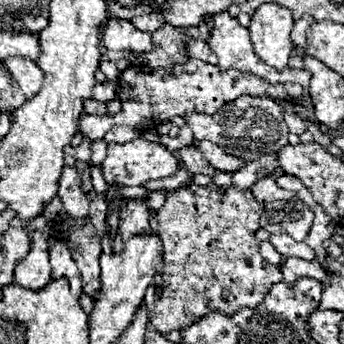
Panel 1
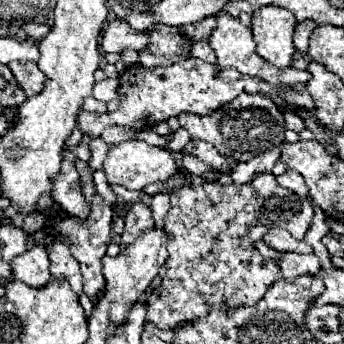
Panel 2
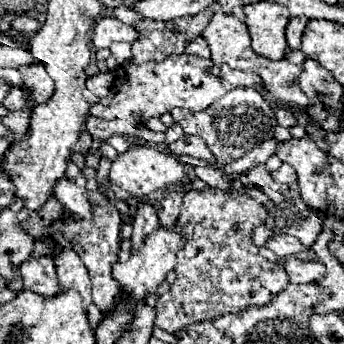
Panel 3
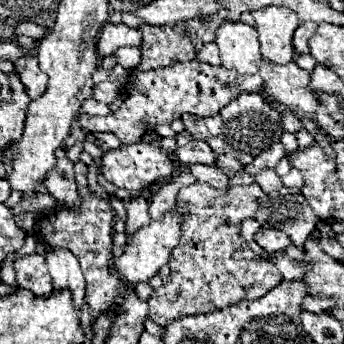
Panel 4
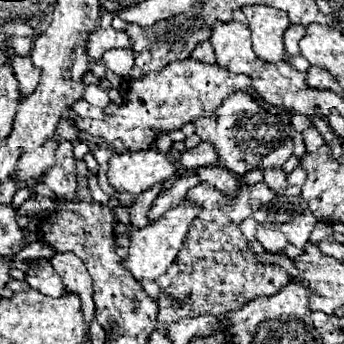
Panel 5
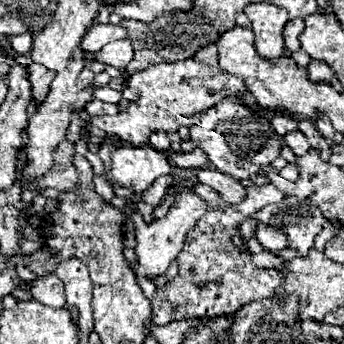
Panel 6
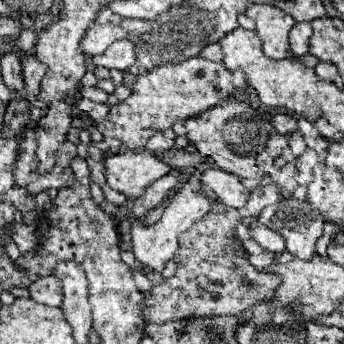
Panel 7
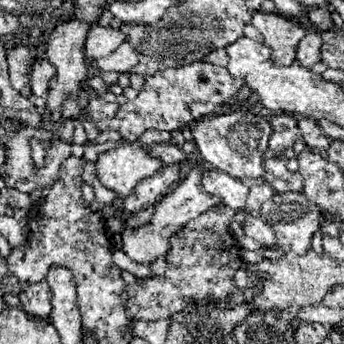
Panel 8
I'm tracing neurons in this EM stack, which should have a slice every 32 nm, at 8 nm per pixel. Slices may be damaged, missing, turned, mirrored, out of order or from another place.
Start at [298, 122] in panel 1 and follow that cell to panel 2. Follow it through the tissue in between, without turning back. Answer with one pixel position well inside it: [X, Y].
[294, 122]

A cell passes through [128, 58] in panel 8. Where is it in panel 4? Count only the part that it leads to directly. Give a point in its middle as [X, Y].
[129, 58]

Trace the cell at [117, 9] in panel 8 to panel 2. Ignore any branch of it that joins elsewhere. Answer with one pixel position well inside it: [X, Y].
[178, 9]

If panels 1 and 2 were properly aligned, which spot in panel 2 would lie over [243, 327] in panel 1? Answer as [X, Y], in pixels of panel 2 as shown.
[243, 328]

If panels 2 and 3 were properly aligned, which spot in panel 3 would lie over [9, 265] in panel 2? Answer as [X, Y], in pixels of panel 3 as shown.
[17, 270]

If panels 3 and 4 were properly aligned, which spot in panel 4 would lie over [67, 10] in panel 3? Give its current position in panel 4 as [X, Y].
[75, 15]

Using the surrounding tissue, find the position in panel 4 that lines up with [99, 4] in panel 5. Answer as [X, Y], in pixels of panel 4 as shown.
[108, 1]

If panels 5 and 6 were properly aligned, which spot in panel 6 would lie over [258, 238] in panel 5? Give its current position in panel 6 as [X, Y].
[261, 237]

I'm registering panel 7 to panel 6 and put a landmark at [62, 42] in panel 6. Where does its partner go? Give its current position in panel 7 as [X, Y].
[64, 43]

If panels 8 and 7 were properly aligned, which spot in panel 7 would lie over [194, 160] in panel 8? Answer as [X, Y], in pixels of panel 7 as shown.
[200, 161]

